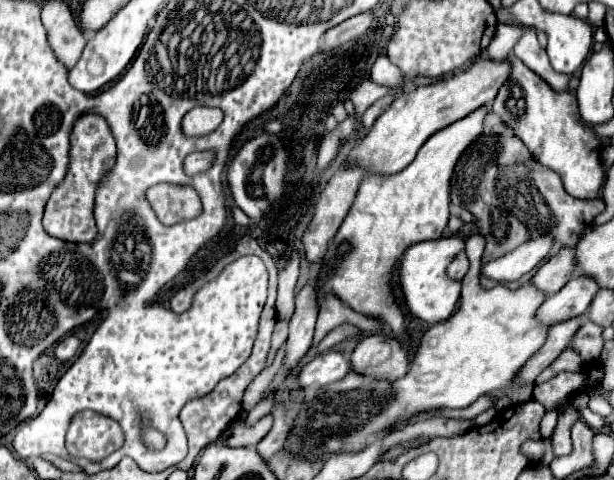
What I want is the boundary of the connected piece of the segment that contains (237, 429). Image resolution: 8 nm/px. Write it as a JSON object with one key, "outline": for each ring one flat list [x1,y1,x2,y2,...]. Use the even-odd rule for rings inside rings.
{"outline":[[262,417,260,421,256,421,254,425,248,425,246,419,238,419,234,425,232,425,232,435,230,439,226,441,226,445,230,447,250,447,250,445,256,445,266,433,268,433,268,421,270,417]]}

